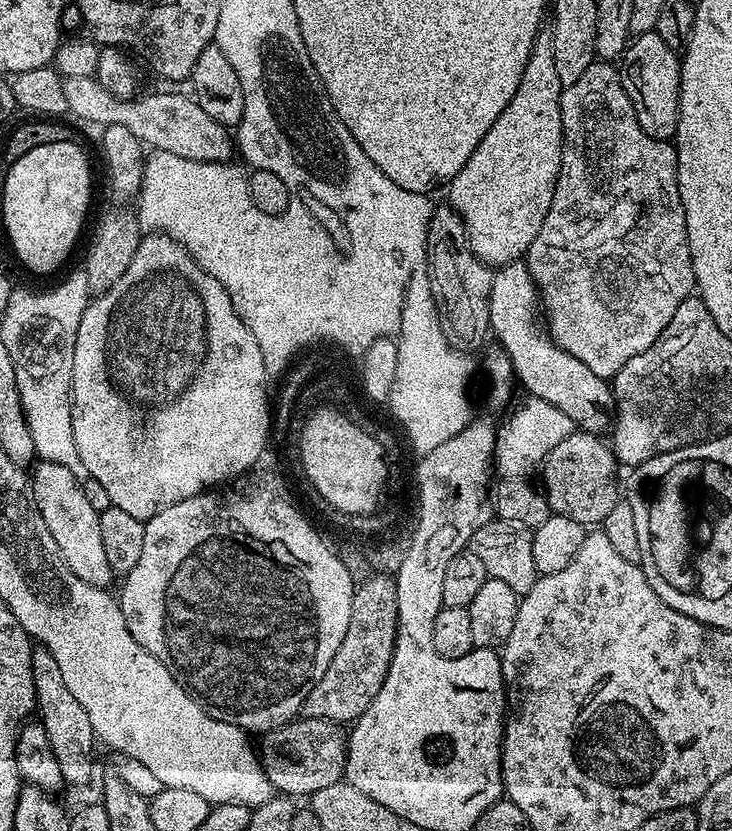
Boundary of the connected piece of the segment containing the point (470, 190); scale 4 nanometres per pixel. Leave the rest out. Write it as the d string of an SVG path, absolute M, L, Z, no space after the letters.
M544 30L537 36L530 50L526 70L522 70L522 82L518 82L518 90L514 98L510 98L510 106L506 106L502 114L498 114L498 122L494 122L494 126L486 130L486 138L482 138L474 154L466 158L466 166L462 166L462 170L458 170L458 174L447 185L447 203L462 218L470 246L483 264L503 266L527 257L534 238L538 238L538 230L542 230L542 222L546 222L564 149L561 91L558 69L554 66L552 33Z

